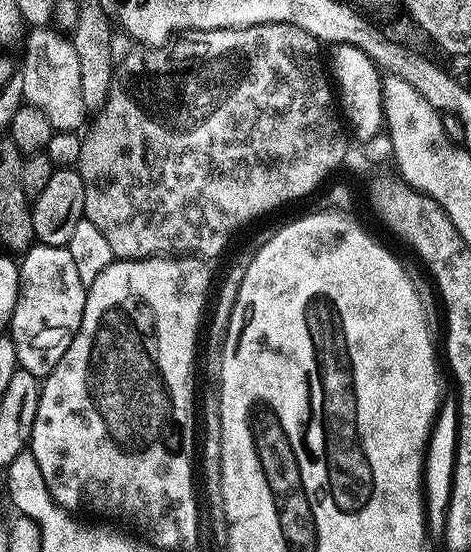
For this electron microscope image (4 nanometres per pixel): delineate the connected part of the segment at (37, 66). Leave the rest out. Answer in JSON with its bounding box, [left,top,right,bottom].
[22,26,87,131]

